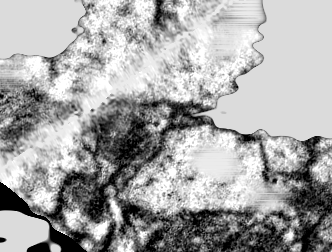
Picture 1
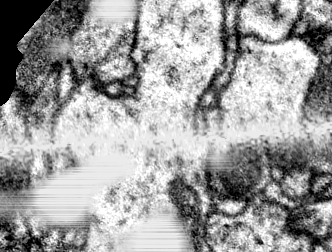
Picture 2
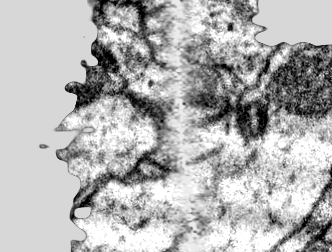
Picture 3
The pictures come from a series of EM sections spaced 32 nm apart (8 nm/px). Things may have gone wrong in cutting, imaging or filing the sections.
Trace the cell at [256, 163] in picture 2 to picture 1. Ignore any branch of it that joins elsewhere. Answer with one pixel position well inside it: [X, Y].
[131, 135]

